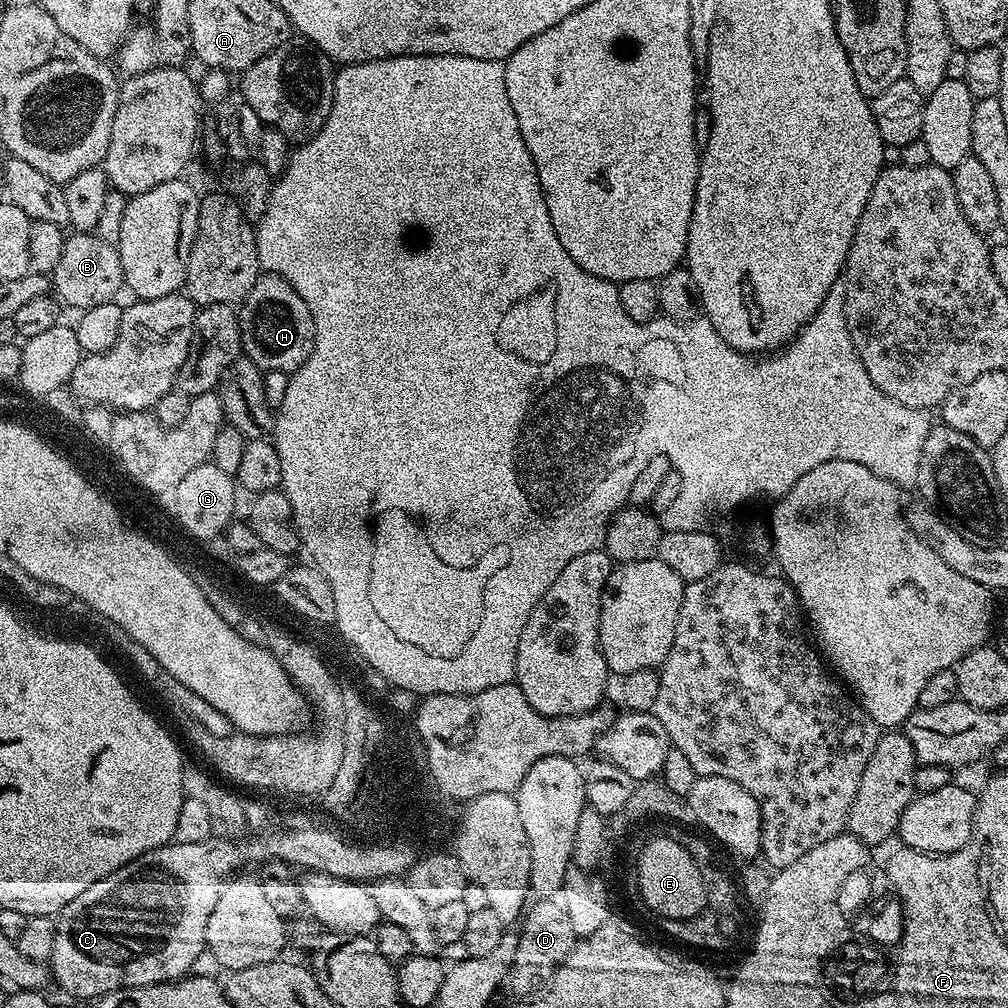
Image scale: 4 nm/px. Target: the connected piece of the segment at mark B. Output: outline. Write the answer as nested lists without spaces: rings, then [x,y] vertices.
[[[76,232],[69,235],[62,246],[62,258],[50,274],[50,284],[55,295],[67,307],[69,304],[70,307],[76,308],[75,310],[113,303],[120,288],[122,292],[125,287],[119,247],[92,232]]]

